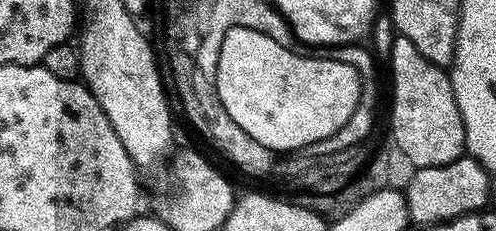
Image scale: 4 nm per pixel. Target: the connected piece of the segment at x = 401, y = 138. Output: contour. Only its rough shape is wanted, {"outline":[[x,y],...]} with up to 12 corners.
{"outline":[[392,43],[392,135],[416,169],[465,154],[449,72]]}

